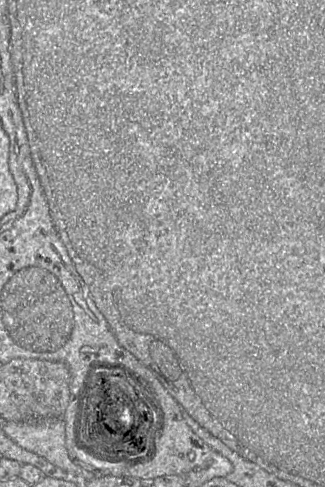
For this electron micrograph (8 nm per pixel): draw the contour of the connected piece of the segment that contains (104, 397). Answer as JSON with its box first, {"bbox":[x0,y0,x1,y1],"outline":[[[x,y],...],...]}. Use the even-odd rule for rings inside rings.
{"bbox":[74,366,150,462],"outline":[[[95,366],[89,373],[86,383],[80,391],[76,404],[74,431],[82,438],[82,443],[92,454],[102,457],[107,462],[110,462],[115,454],[126,458],[136,458],[134,447],[138,449],[140,445],[139,433],[141,432],[141,427],[136,428],[136,430],[132,430],[131,427],[129,431],[118,431],[117,411],[120,405],[124,407],[134,405],[141,418],[141,425],[144,425],[145,421],[150,421],[144,410],[145,404],[139,398],[138,378],[122,367]],[[110,373],[122,374],[125,375],[125,378],[119,378],[118,381],[114,381],[116,380],[115,378],[104,379],[104,381],[99,379],[103,375]],[[128,377],[133,378],[135,382],[135,395],[128,395],[128,391],[126,390]]]}

